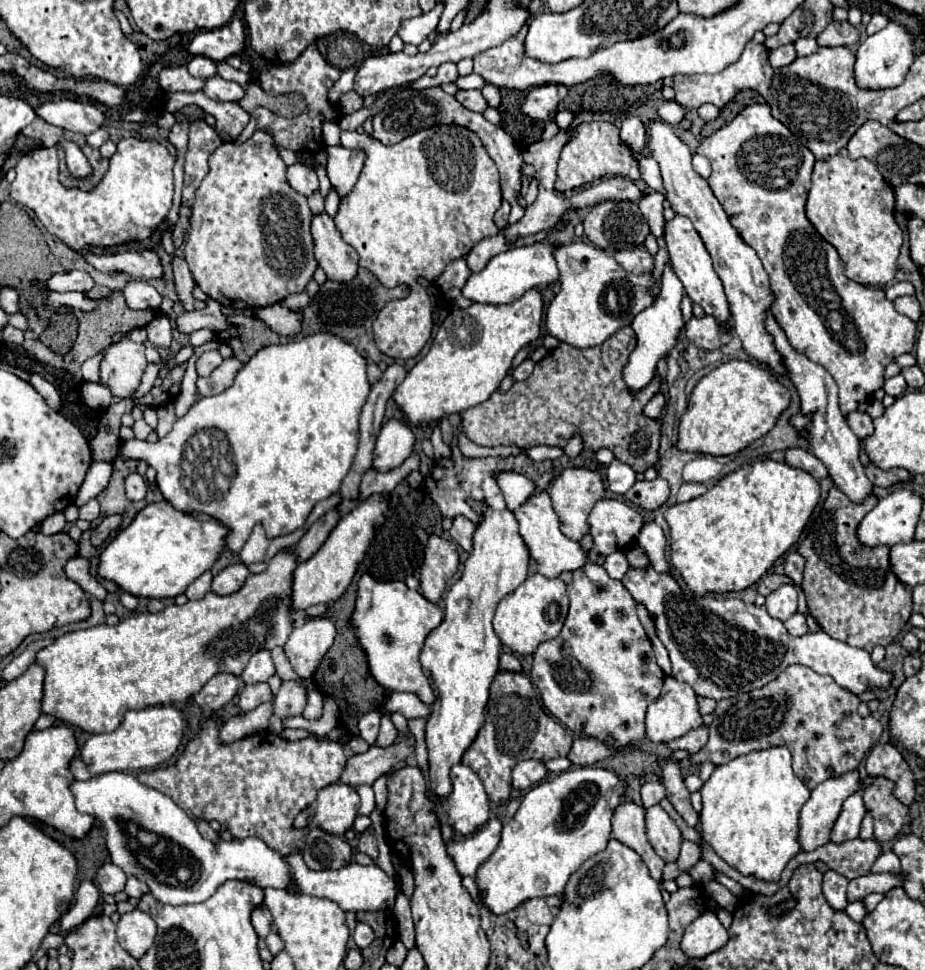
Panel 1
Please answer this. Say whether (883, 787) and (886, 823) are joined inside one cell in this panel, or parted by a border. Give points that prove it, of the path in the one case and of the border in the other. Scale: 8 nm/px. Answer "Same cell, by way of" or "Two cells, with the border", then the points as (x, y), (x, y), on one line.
Same cell, by way of (883, 805)

